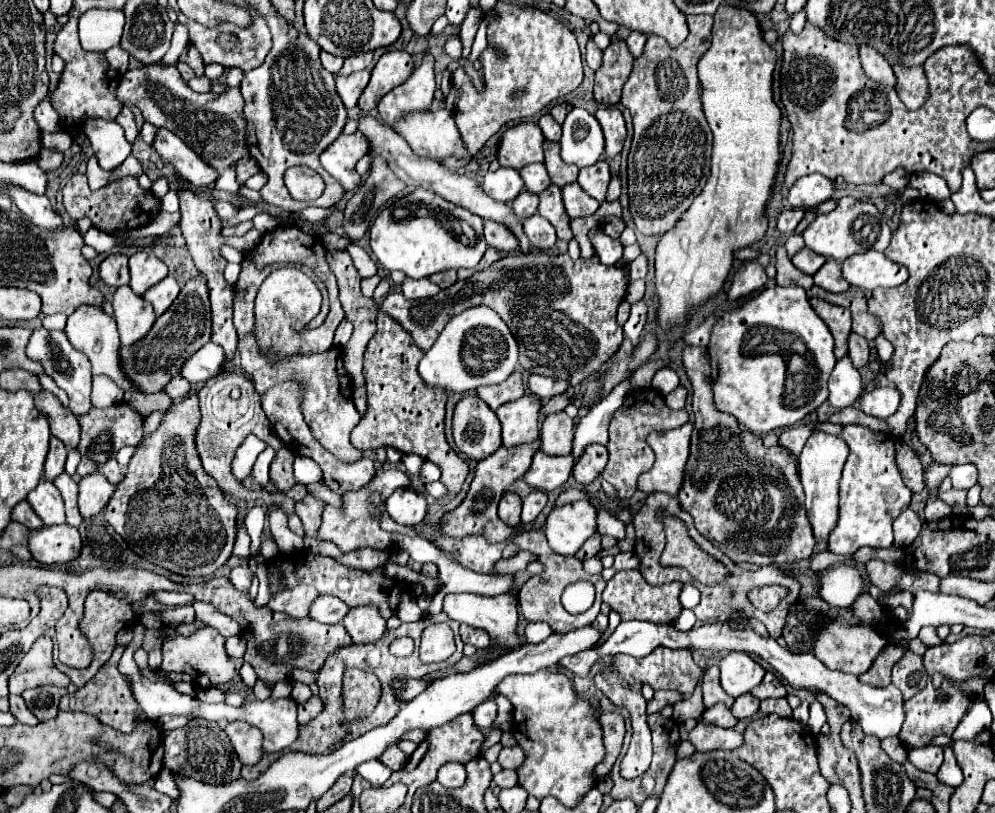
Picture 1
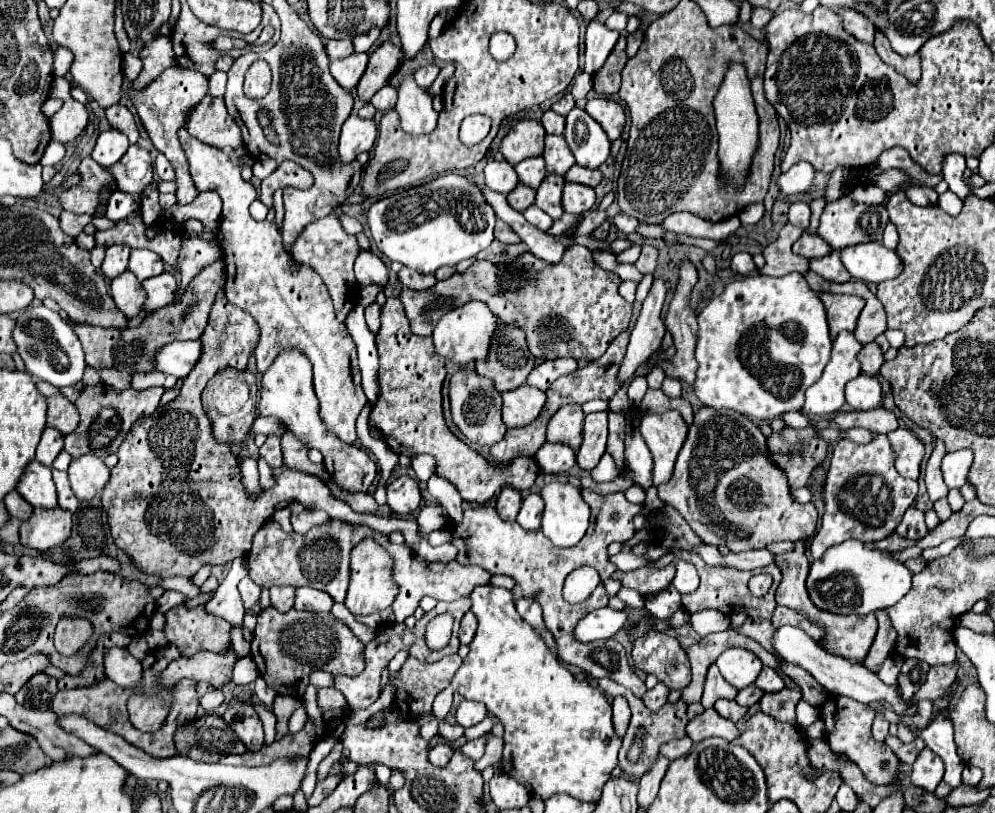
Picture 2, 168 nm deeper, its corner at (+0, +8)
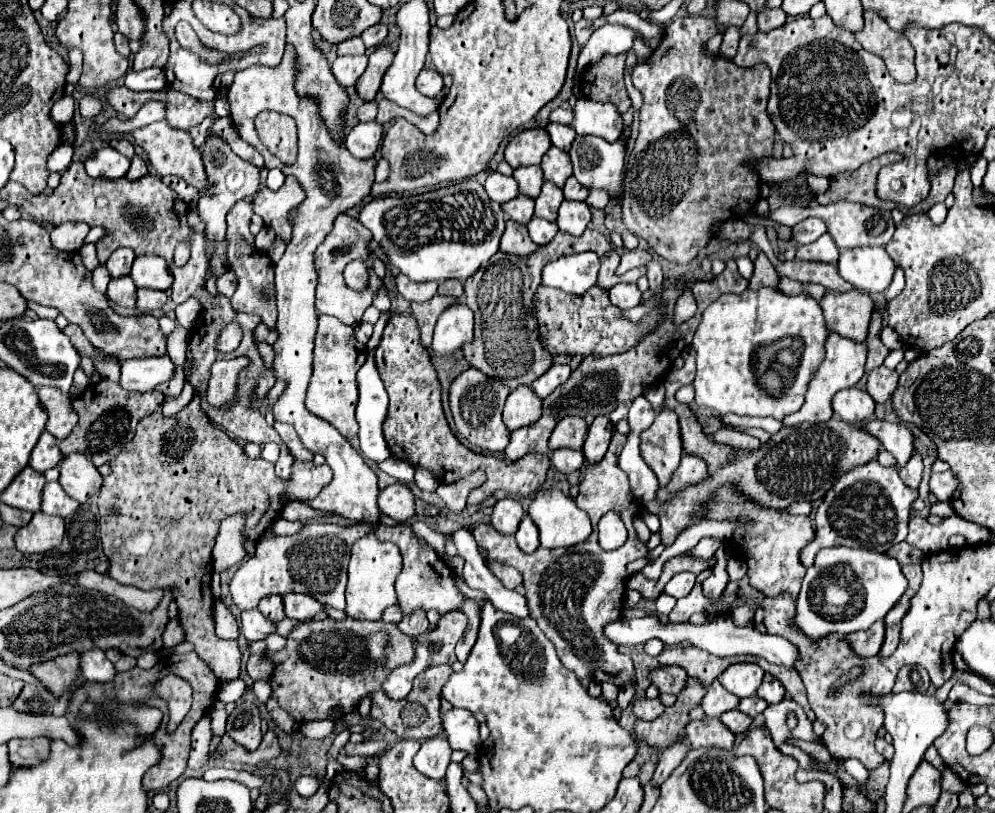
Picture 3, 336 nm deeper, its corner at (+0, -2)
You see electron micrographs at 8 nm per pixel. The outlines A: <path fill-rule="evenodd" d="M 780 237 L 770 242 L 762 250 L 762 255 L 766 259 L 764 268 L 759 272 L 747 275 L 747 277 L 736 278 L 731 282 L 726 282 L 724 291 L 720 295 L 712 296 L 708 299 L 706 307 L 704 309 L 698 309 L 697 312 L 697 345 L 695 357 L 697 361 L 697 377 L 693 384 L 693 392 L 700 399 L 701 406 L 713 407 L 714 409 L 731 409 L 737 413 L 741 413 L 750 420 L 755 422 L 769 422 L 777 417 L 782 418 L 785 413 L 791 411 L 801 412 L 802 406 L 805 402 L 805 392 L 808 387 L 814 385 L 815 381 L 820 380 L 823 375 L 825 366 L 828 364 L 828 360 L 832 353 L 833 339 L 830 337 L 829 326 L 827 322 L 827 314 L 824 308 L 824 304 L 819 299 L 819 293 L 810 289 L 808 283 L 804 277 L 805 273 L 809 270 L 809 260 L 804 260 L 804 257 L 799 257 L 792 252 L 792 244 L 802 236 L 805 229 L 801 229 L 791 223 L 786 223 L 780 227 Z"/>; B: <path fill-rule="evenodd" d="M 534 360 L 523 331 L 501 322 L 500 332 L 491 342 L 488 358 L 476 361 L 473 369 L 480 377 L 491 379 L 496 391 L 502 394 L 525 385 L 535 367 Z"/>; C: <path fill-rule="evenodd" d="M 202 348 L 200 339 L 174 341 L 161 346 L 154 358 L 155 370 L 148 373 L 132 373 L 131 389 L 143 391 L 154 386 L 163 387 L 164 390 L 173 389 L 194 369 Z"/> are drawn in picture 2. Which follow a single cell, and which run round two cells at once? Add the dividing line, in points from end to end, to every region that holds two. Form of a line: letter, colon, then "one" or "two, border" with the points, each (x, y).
A: two, border (758, 273), (779, 276), (797, 271), (803, 275)
B: one
C: two, border (155, 370), (172, 374), (179, 381)

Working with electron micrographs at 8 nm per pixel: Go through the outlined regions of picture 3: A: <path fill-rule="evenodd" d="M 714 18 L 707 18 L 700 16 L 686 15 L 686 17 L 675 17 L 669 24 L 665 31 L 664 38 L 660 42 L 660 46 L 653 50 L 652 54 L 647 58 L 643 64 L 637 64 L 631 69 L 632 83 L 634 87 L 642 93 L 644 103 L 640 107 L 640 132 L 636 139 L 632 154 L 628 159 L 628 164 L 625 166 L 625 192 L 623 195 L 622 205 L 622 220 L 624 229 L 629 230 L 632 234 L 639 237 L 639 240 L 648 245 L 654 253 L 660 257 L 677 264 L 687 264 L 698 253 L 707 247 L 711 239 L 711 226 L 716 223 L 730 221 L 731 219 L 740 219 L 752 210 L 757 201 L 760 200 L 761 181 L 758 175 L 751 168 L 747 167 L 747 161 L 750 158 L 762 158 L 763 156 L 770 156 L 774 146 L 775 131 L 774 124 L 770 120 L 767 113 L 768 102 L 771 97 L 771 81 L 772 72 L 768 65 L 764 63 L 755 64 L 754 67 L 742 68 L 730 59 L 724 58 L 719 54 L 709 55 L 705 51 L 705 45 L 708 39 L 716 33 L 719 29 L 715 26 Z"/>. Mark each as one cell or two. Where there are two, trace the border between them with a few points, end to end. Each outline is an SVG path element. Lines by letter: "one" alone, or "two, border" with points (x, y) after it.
A: one

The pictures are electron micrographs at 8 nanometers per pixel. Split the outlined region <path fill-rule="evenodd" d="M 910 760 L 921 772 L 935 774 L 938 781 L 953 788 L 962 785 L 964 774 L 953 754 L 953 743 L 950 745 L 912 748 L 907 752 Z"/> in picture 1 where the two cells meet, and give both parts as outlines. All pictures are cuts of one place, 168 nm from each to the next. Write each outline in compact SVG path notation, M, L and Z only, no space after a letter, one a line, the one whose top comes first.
M953 743L944 745L942 766L936 774L938 781L945 783L953 788L962 785L964 774L958 765L955 754L953 754Z
M925 745L925 747L912 748L907 752L910 760L921 772L937 774L943 762L943 747Z

